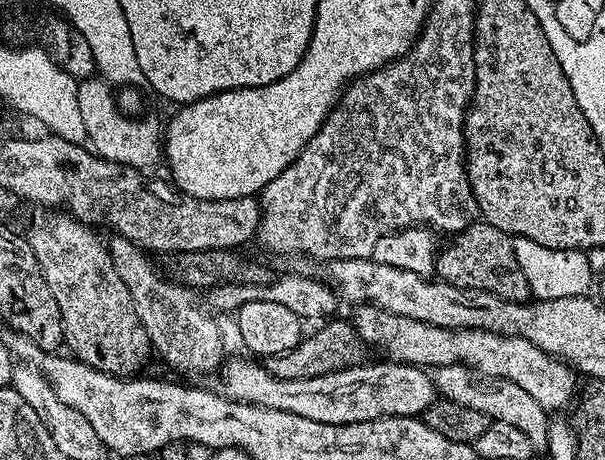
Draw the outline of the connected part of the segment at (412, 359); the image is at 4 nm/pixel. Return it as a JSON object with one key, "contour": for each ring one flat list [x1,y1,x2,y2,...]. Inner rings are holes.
{"contour":[[361,303,354,309,357,310,354,311,353,317,351,316,351,324,356,327,362,341,370,350,378,349,381,352,378,354,384,355,390,361,402,361,404,365,420,365,422,367,469,365,481,373,511,379,511,383,519,383,519,387,523,387,523,391,527,391,527,395,531,395,531,399,535,399,535,403,539,403,539,407,543,407,546,411,563,408,569,400,571,400,570,402,574,400,575,394,578,392,577,379,579,377,573,366,562,361,560,357,552,357,547,351,535,347,535,343,531,343,522,337,508,337,502,333,492,333,486,329,435,327,431,323,423,323,419,319,395,315,391,311,380,309,378,305]]}

